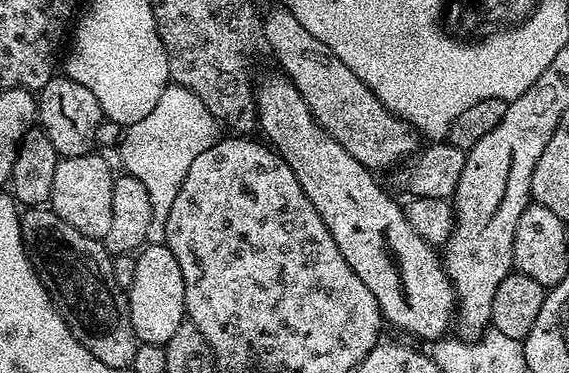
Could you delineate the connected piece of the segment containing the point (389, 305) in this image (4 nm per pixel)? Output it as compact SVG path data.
M275 73L271 83L264 87L256 86L254 110L259 111L259 127L263 130L262 138L284 159L293 169L301 189L305 189L305 197L313 201L313 209L325 221L325 229L337 241L337 249L341 249L341 257L349 261L349 269L365 281L369 293L377 297L377 305L384 320L419 339L436 341L444 338L452 330L457 304L455 302L455 290L451 279L447 276L447 270L443 268L440 256L436 248L426 243L409 225L409 221L403 213L400 200L395 200L381 184L376 176L353 153L349 153L327 130L313 117L309 105L297 93L297 89L291 84L290 79L282 73Z

